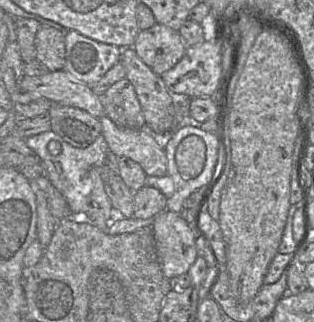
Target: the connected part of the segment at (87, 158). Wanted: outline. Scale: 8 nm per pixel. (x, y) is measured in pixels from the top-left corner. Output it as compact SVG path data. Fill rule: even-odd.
M53 131L30 136L25 139L25 142L34 155L43 162L46 177L66 199L72 213L72 218L86 218L92 192L92 180L89 176L89 170L92 167L101 167L109 151L104 137L100 135L86 148L73 147ZM50 141L56 141L60 144L61 150L59 154L52 155L49 153L47 146Z

